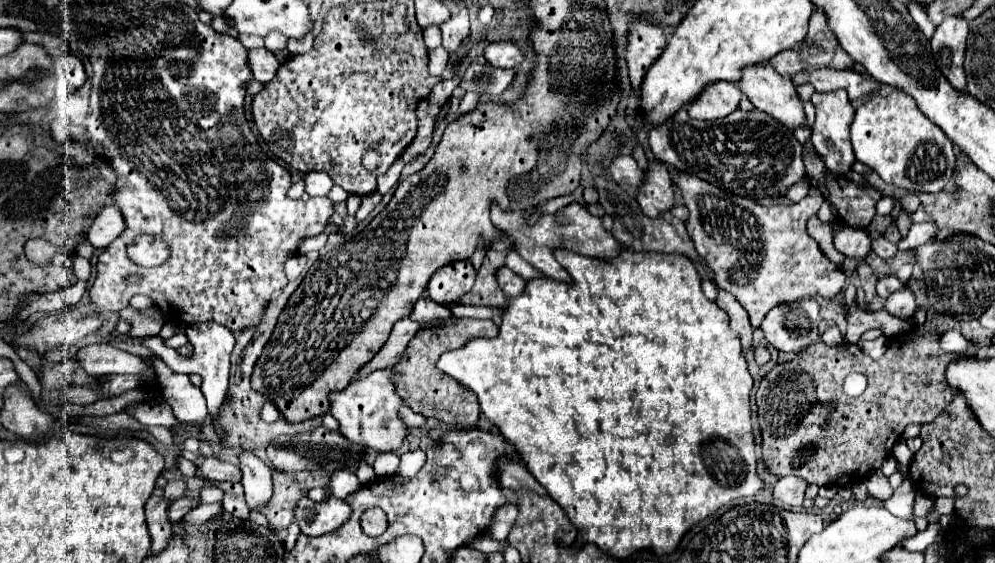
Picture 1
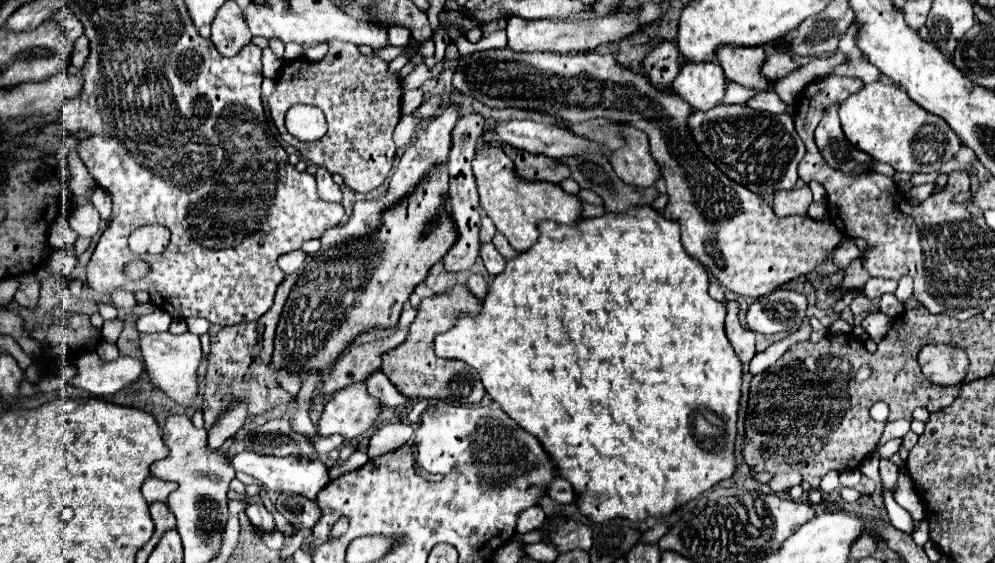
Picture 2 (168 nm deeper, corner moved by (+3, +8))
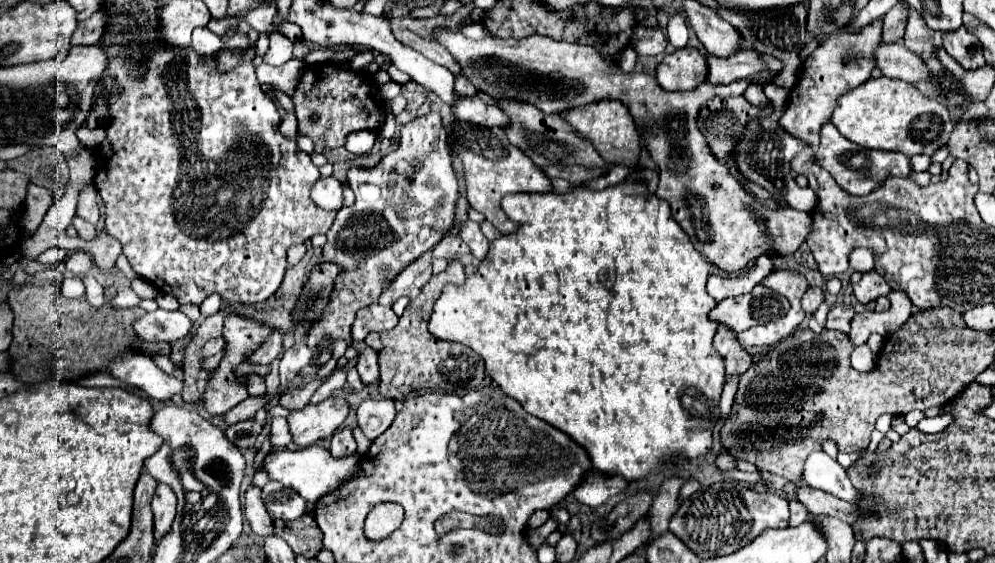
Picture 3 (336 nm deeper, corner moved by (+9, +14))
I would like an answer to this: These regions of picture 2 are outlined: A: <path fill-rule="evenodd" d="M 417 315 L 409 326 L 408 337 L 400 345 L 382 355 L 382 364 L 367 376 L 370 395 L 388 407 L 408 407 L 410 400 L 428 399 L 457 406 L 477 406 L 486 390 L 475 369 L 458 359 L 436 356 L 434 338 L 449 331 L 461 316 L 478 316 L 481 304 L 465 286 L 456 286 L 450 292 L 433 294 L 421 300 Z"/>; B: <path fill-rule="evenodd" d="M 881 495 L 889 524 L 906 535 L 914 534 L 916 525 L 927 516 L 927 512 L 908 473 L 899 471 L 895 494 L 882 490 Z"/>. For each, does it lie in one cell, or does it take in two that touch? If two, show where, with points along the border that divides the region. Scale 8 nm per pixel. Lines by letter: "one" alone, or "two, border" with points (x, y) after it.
A: two, border (378, 370), (395, 386), (409, 400)
B: two, border (893, 494), (892, 498), (907, 511), (915, 525)

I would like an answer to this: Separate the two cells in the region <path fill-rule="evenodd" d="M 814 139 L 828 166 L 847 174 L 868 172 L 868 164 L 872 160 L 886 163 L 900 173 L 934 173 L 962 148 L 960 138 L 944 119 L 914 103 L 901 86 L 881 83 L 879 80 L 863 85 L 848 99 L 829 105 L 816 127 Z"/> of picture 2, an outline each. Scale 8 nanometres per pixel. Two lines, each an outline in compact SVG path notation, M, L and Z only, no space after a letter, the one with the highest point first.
M877 82L863 85L860 91L840 102L839 118L842 132L848 142L859 151L872 157L872 160L886 163L900 173L934 173L943 163L947 163L962 148L960 138L941 117L934 115L914 103L904 88L890 83Z
M840 102L829 105L814 132L818 150L829 167L847 174L868 172L870 155L856 149L842 132L839 118Z

